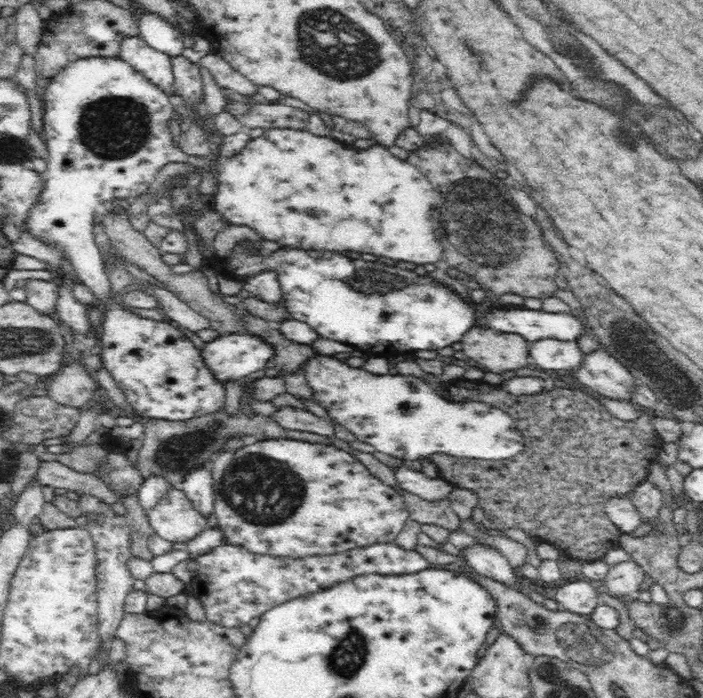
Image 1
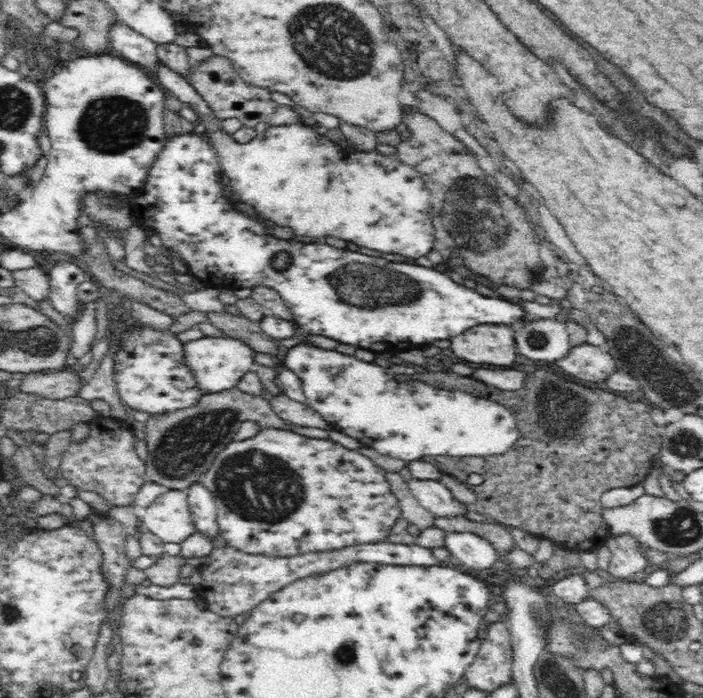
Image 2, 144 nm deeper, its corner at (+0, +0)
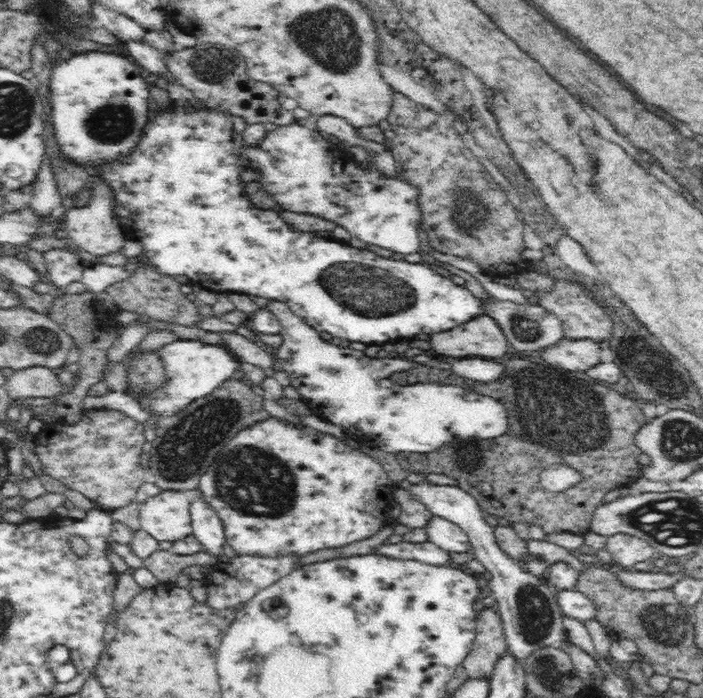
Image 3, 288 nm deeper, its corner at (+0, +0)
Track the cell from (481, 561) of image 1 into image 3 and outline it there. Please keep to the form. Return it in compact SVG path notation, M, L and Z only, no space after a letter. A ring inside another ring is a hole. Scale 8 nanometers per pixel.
M434 514L426 522L424 530L426 530L428 542L434 542L436 546L440 546L446 552L466 552L466 550L474 552L470 546L468 534L458 524L450 522L450 520L444 520Z

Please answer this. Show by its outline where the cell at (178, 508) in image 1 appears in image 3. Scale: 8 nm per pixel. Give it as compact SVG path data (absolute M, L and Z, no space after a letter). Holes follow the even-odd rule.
M160 492L140 506L140 526L158 542L180 542L194 534L190 506L190 492Z

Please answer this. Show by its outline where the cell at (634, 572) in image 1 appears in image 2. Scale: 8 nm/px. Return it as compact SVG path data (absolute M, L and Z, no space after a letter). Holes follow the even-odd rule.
M632 534L608 538L606 542L606 548L610 550L608 572L616 578L630 578L640 570L650 570L650 562L642 546L644 544L636 540Z

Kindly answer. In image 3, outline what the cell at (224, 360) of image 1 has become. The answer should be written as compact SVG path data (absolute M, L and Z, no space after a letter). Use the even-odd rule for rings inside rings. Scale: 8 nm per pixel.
M176 340L164 344L162 348L158 348L158 352L160 352L160 360L164 360L164 372L168 372L168 384L150 398L146 398L146 394L136 394L136 402L140 404L140 408L148 410L150 416L154 414L158 418L170 418L190 402L198 398L208 398L212 392L222 388L224 382L236 378L236 370L242 364L242 362L234 362L232 356L226 352L226 348L200 344L192 340Z

